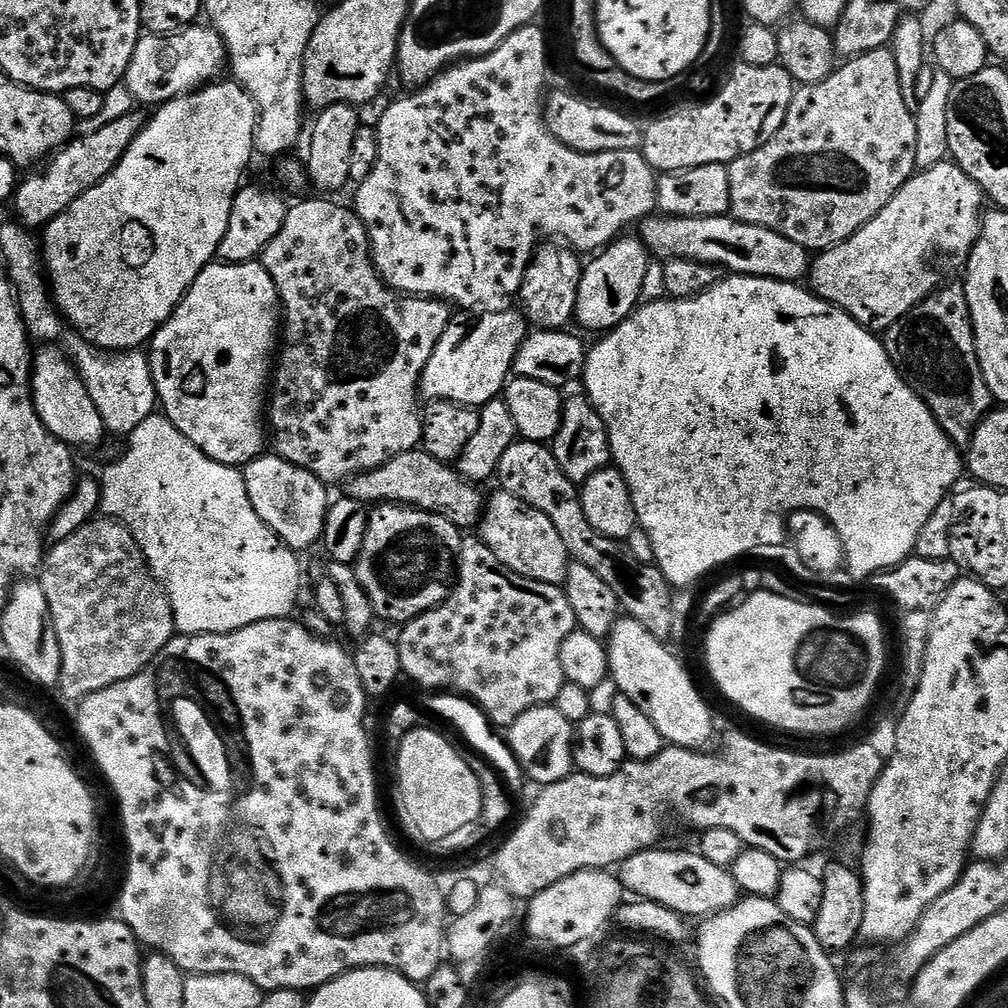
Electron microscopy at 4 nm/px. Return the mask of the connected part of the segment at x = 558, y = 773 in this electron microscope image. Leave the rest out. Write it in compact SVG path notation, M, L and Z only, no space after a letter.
M555 706L526 710L526 714L522 714L506 729L506 739L508 749L520 763L520 768L524 771L525 777L529 781L533 780L536 786L553 784L573 775L572 741L574 739L574 725L566 722L566 718L562 718L562 714L558 714Z

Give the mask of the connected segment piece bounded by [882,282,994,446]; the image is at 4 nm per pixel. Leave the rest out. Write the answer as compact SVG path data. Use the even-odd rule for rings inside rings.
M945 283L883 333L884 349L901 376L936 415L938 426L957 446L972 440L972 431L993 411L990 386L982 378L963 283Z

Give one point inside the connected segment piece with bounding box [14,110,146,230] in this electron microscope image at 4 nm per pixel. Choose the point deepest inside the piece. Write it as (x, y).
(84, 161)

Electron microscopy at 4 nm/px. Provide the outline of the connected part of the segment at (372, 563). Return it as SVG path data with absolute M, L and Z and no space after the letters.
M402 504L373 507L368 513L366 542L362 542L362 550L354 567L358 582L362 582L362 590L366 590L366 598L370 598L370 606L374 606L377 617L381 621L389 620L395 626L403 626L444 603L450 595L458 572L461 539L461 529L436 512L424 512L420 508L410 508Z

